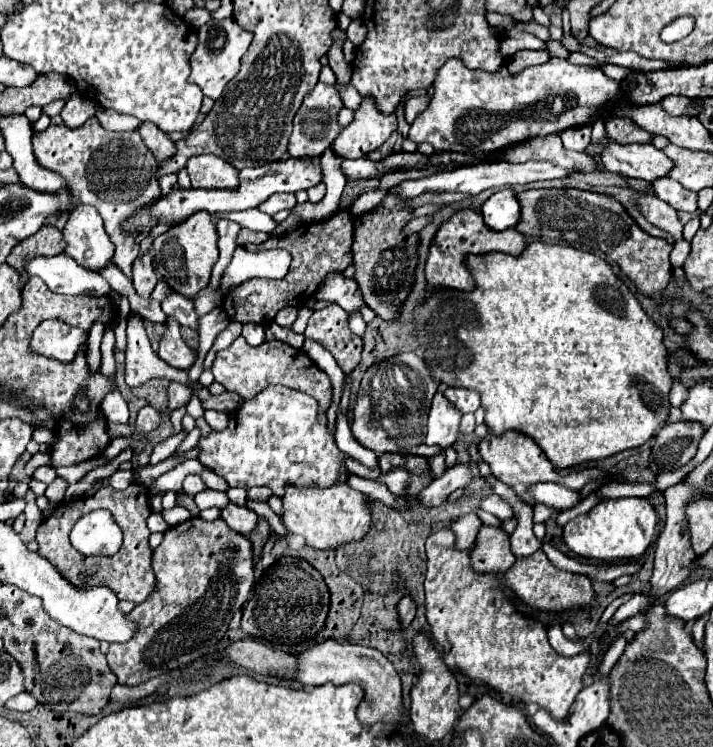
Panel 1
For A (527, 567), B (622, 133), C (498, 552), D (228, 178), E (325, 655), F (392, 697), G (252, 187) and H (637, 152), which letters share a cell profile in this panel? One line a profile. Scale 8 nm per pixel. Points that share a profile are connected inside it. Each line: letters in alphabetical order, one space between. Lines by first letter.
A
B
C
D
E F
G
H

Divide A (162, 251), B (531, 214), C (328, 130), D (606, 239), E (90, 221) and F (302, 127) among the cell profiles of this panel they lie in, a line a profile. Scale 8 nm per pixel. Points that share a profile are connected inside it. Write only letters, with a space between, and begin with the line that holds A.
A
B D
C F
E

